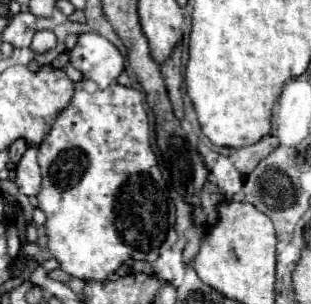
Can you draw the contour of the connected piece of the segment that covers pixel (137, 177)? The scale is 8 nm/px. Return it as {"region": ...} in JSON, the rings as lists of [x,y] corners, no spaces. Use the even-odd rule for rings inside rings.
{"region":[[[83,78],[81,82],[75,84],[75,94],[73,94],[71,102],[69,102],[67,108],[57,116],[57,120],[53,122],[49,134],[45,136],[45,140],[43,140],[41,146],[39,146],[39,166],[41,166],[41,178],[43,178],[43,180],[41,180],[41,190],[39,190],[39,194],[37,194],[37,200],[39,200],[39,208],[41,208],[41,210],[45,212],[45,216],[47,216],[47,222],[45,222],[47,238],[49,238],[49,240],[47,240],[47,248],[49,248],[49,252],[53,254],[53,258],[57,258],[59,268],[61,268],[65,274],[73,276],[73,278],[81,278],[81,280],[85,280],[85,282],[87,282],[87,280],[107,282],[109,274],[117,272],[117,268],[119,268],[123,262],[127,262],[127,260],[131,258],[131,254],[135,254],[135,258],[139,258],[139,260],[153,262],[153,260],[159,256],[159,248],[161,248],[163,242],[167,240],[169,230],[173,228],[173,222],[169,224],[169,194],[167,194],[167,184],[165,184],[165,180],[163,180],[163,176],[161,176],[161,172],[159,172],[159,168],[157,168],[157,158],[155,158],[151,147],[151,132],[148,117],[143,92],[139,92],[139,90],[135,90],[135,88],[121,86],[121,84],[111,84],[111,86],[107,86],[105,90],[99,90],[99,88],[95,88],[95,84],[93,84],[91,80],[85,80],[85,78]],[[145,194],[147,194],[147,196],[153,194],[151,210],[147,212],[147,218],[149,218],[149,220],[143,218],[145,214],[139,214],[139,212],[143,212],[143,204],[141,204],[141,202],[145,202]],[[123,204],[127,204],[129,208],[123,210]],[[131,206],[139,206],[139,212],[133,212]],[[153,210],[159,210],[159,212],[161,212],[163,218],[161,218],[159,222],[153,218]]]}

